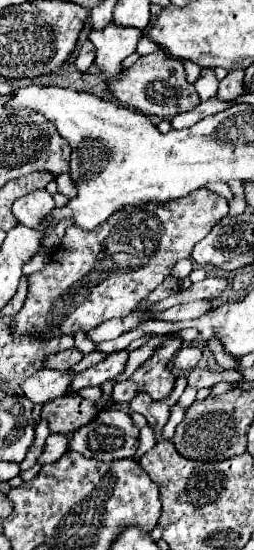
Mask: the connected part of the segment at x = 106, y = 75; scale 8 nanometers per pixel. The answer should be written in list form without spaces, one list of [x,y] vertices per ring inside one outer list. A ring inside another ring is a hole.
[[[109,23],[103,31],[91,31],[89,41],[97,47],[95,65],[101,69],[99,79],[103,83],[109,83],[111,79],[123,77],[123,59],[127,59],[137,49],[137,41],[141,37],[139,29],[133,27],[117,27],[115,23]]]

